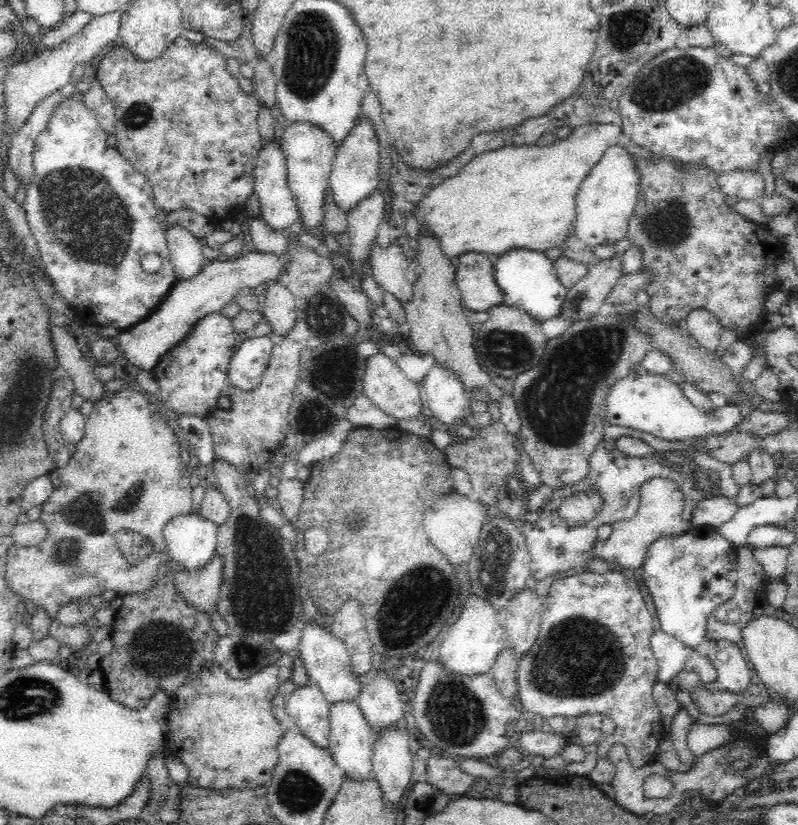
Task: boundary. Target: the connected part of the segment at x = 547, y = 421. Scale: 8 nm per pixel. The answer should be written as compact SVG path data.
M608 309L604 313L598 313L587 319L576 321L572 323L563 334L548 339L540 362L534 366L534 368L531 368L514 378L511 395L515 400L521 420L519 433L521 434L521 440L523 440L524 450L528 452L528 457L530 457L530 461L532 461L532 467L538 472L538 475L541 477L541 482L550 487L552 491L556 491L557 489L566 486L572 487L588 477L590 456L593 454L594 450L596 450L598 444L600 444L600 441L603 438L604 427L607 425L607 422L605 421L605 400L607 392L616 381L623 379L628 373L632 372L634 366L641 362L644 355L652 348L650 342L652 342L652 339L650 339L648 333L642 333L642 331L638 331L638 329L634 327L631 312L630 317L624 317L622 312L615 312Z

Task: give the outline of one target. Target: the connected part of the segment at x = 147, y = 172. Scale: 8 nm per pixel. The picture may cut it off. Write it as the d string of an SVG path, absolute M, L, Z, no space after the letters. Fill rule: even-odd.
M183 37L176 38L168 50L164 54L160 55L154 60L144 62L132 55L130 50L126 48L117 47L114 45L112 50L102 56L100 62L98 62L97 69L95 71L95 78L100 83L100 86L105 90L108 98L112 101L112 105L115 109L115 132L116 135L116 148L119 153L127 158L132 166L140 171L152 185L152 194L155 200L155 204L161 210L162 213L169 213L174 210L183 208L184 210L193 210L198 214L202 214L207 218L223 218L228 220L234 218L236 215L240 215L246 209L246 201L255 192L254 186L254 160L256 160L256 154L262 150L264 146L263 139L258 133L257 119L259 115L258 101L242 91L239 81L232 76L230 71L226 69L226 58L219 51L214 48L208 48L206 44L195 44L190 40L185 40Z

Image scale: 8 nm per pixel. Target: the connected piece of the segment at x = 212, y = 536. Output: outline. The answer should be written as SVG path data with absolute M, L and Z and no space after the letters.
M196 514L168 520L162 533L170 560L190 572L204 568L217 552L217 528Z

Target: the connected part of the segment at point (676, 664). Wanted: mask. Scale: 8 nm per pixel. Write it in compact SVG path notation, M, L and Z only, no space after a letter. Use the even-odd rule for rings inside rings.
M654 631L650 637L650 648L658 661L657 682L669 683L683 670L690 649L664 631Z

